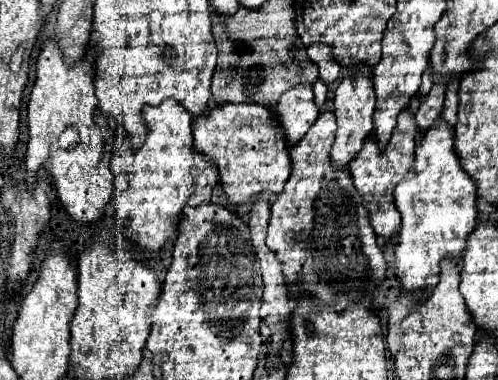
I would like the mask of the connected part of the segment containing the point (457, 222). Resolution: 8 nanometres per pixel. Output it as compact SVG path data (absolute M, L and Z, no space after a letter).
M443 115L423 131L415 149L413 177L395 187L395 205L403 217L395 249L395 275L403 289L425 289L429 293L439 281L439 263L445 257L463 255L465 239L475 229L477 217L477 185L461 165L455 151L455 131Z

